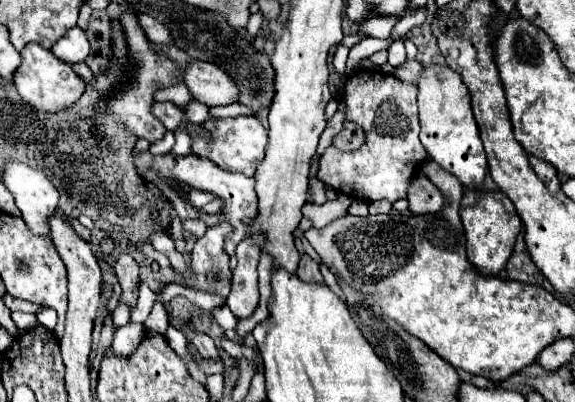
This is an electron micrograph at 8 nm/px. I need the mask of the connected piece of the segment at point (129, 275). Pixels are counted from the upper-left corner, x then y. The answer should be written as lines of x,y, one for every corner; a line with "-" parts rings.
122,253
114,261
114,269
116,269
116,277
118,277
120,287
122,287
122,293
118,297
118,303
126,303
130,307
130,311
132,311
136,307
138,285
140,285
138,263
130,255

